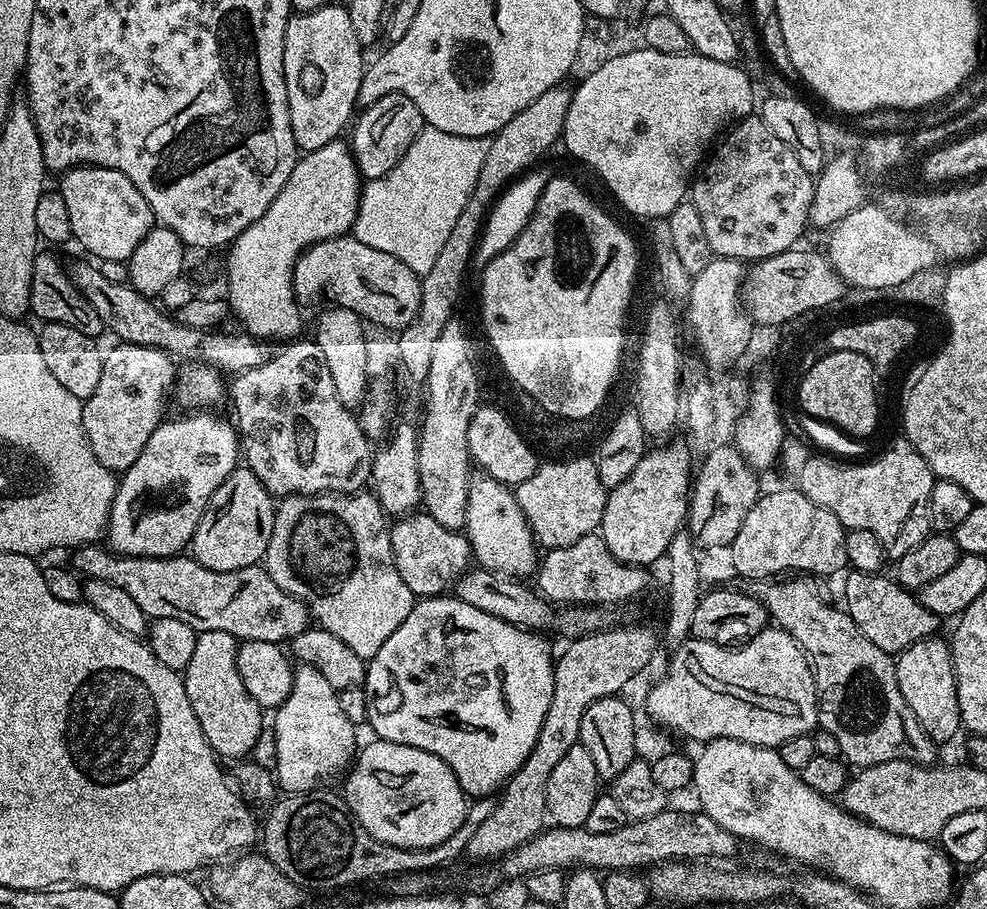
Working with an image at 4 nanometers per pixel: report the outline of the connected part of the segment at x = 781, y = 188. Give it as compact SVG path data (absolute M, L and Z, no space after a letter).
M756 114L739 121L719 144L703 165L704 177L693 179L690 185L690 202L702 218L713 257L755 262L797 247L804 227L807 229L810 224L808 215L812 209L813 173L804 169L794 150L774 135L774 130L770 130L770 126L766 126L766 122L762 122Z

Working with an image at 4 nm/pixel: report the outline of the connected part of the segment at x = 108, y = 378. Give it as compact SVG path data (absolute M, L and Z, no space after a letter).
M141 344L115 345L107 349L102 366L98 390L83 401L82 422L88 435L90 448L102 466L111 472L123 474L144 452L150 434L165 419L164 403L170 400L178 375L173 357L161 348L147 348Z

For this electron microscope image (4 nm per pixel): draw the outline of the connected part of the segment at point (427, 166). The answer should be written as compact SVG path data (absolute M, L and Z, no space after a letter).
M424 127L418 134L418 138L414 138L414 142L410 142L410 150L406 150L406 154L402 154L398 166L394 166L394 170L390 170L390 174L386 174L377 180L369 180L361 187L360 209L356 215L354 234L362 242L366 242L366 246L374 246L374 250L383 250L386 254L394 254L394 258L406 262L406 266L410 266L410 270L414 270L417 276L423 278L430 270L430 266L434 266L434 258L438 258L438 254L442 254L442 246L446 246L446 238L450 238L450 230L454 230L454 226L458 222L458 214L462 214L462 210L466 206L466 202L470 198L470 194L478 182L478 174L482 170L482 162L486 162L487 153L487 139L478 136L446 134L437 128Z

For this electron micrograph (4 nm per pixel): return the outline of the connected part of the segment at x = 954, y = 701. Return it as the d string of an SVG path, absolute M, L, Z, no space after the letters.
M935 635L914 642L914 646L910 646L905 652L899 653L895 657L895 662L896 673L898 674L898 690L902 690L902 698L906 698L906 706L910 706L910 710L914 710L914 718L918 718L922 730L926 730L929 738L938 746L944 746L947 740L955 738L956 731L961 731L962 725L958 710L958 690L956 689L952 650L947 639L940 639L939 635Z

